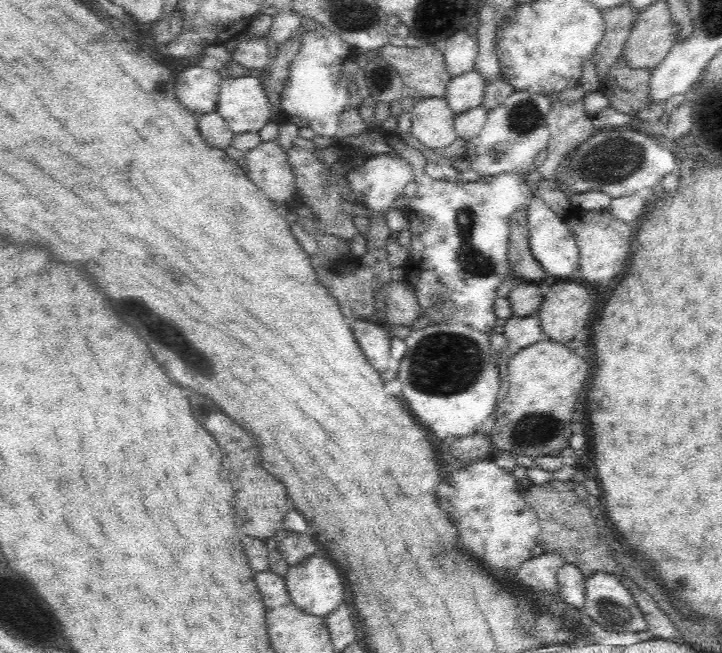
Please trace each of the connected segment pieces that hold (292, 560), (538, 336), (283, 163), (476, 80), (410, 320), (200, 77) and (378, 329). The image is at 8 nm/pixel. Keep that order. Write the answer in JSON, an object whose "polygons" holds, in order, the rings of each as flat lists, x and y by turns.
{"polygons":[[[278,529,275,534,277,549,289,565,300,564,304,559,318,553,316,538,303,532]],[[513,314,512,318,506,320,503,334,508,338,513,350,524,349,548,340,537,316,520,317]],[[275,140,261,141,256,148,252,148,244,154,243,166,249,172,249,177,254,184,264,191,266,197,276,204,286,204,294,198,296,185,294,186,294,171,288,162,287,151,284,150]],[[475,70,453,76,445,94,450,110,460,114,480,106,487,84,487,80]],[[389,282,380,286,376,294,384,296,384,314,393,326,410,326,414,324,416,318,422,315,414,289,406,282]],[[190,68,184,70,181,75,174,80,174,89,179,102,186,109,191,110,195,114,204,114,216,110,218,96,226,74,218,74,216,70,202,70,202,68]],[[364,319,354,320,351,329,356,343,376,372,382,373,393,365,390,357,391,337,384,326,376,326,374,322]]]}

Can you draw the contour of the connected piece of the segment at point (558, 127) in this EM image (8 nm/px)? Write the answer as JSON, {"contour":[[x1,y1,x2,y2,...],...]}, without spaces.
{"contour":[[559,92,554,95,547,95,551,101,551,109,546,116,546,124,549,128,549,141,547,144,547,156,543,163,535,168,545,178,544,185,555,185,555,180,561,172,562,164,567,160,571,152,587,141,597,129,592,124,593,116,590,116,584,108,583,100,566,102,559,97]]}

